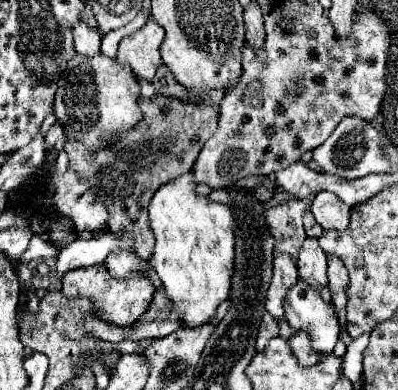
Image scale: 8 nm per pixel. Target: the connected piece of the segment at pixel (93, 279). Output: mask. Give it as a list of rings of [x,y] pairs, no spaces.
[[[102,264],[88,268],[74,268],[62,276],[62,292],[64,296],[84,296],[94,302],[96,314],[108,324],[130,326],[134,324],[150,306],[154,296],[154,284],[144,274],[128,274],[128,278],[114,278],[108,274],[108,268]]]

